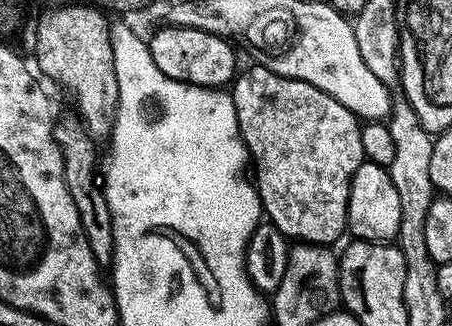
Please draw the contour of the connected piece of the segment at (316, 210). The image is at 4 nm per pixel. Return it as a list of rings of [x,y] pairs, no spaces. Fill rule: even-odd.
[[[261,63],[243,73],[244,70],[231,82],[230,92],[244,146],[254,169],[256,165],[254,184],[267,220],[293,242],[331,246],[332,241],[345,236],[350,183],[364,161],[361,122],[337,99],[310,83],[284,78]]]

